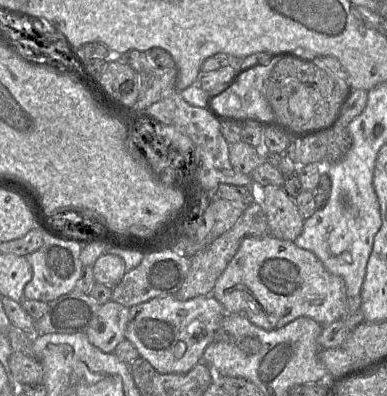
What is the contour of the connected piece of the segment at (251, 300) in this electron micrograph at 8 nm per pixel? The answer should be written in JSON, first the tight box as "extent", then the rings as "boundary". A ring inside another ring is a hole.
{"extent":[211,234,347,331],"boundary":[[[271,234],[248,237],[241,242],[211,295],[227,314],[241,315],[267,331],[282,328],[299,317],[330,325],[343,316],[347,302],[341,277],[329,272],[311,251]]]}

